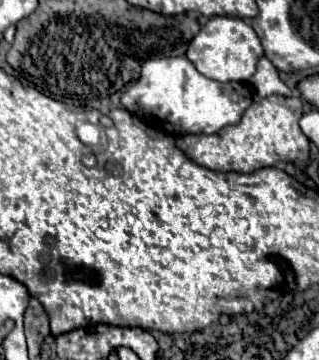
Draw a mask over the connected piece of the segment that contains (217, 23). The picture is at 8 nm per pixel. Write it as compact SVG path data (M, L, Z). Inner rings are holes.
M229 16L211 18L191 40L187 50L187 58L195 64L195 68L203 76L217 82L247 82L255 74L255 66L261 56L263 48L251 24L247 24L247 20Z

